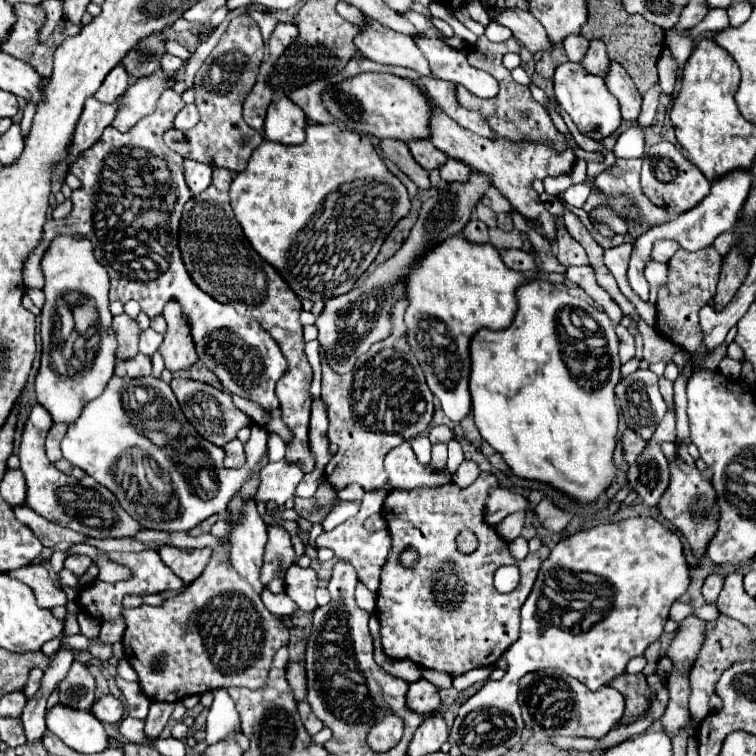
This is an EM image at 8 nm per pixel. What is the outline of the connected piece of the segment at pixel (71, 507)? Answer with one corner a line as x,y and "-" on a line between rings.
35,405
23,429
19,459
21,459
21,471
27,479
27,505
35,509
35,513
45,517
47,521
53,521
57,525
69,527
73,531
79,531
95,539
135,537
139,531
143,531
143,527
119,505
115,495
107,487
99,485
93,477
85,475
79,481
55,469
55,465
47,459
43,449
47,429
51,429
51,425
53,421
47,409
43,409
41,405

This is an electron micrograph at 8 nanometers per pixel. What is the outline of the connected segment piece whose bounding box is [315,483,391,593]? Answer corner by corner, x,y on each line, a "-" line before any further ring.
385,483
385,485
379,487
379,489
367,491
365,497
363,497
363,501
361,501
361,511
359,511
357,515
347,519
345,523
341,523
339,527
335,527
333,531
319,535
317,541
315,541
315,545
319,545
319,547
329,547
329,549
333,549
337,559
347,561
347,563
353,563
353,567
355,567
355,571
357,571
357,579
359,579
361,583
365,583
367,589
373,591
373,593
379,589
379,573
381,573
381,569
383,569
383,565
385,565
385,561
387,561
387,553
391,551
391,533
387,533
387,529
371,533
371,531
367,531
367,529
363,527
363,521
365,521
369,515
381,511
381,507
383,507
385,497
389,495
389,491
391,491
391,485
389,485
389,483

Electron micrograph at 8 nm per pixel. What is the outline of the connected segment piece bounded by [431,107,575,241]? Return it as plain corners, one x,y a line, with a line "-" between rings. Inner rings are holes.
439,107
433,109
433,121
431,121
431,141
433,145
443,151
447,157
463,161
465,165
469,165
473,171
483,173
489,177
489,181
493,183
493,187
497,187
501,191
503,197
509,199
511,207
521,213
529,223
539,223
541,233
545,239
553,241
557,227
555,227
555,217
543,207
539,205
539,195
533,189
533,181
535,179
545,179
549,175
559,175
563,171
561,163
567,163
567,171
573,167
575,163
575,155
571,151
571,147
567,147
563,153
555,153
553,149
549,149
545,143
539,145
527,145
527,143
511,143
507,139
483,139
477,137
475,133
459,127
451,117
447,117

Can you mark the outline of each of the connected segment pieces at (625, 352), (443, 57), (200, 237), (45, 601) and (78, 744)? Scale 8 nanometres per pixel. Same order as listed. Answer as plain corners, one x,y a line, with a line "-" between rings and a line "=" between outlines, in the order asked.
617,325
617,337
619,337
621,363
627,363
629,359
635,357
635,339
631,337
631,333
623,325
=
427,31
425,37
415,37
415,43
429,59
433,77
463,85
477,97
495,97
499,93
499,85
489,73
471,67
459,49
445,45
433,31
=
213,169
213,181
207,191
197,197
191,197
183,209
181,227
179,227
179,247
183,261
187,265
193,281
221,303
235,307
239,315
247,315
261,323
261,327
277,341
285,359
289,361
289,371
277,383
277,397
281,401
283,421
295,433
291,445
287,447
287,459
311,473
315,469
315,455
309,449
307,429
309,429
309,409
311,409
311,365
305,357
303,329
299,321
301,301
291,291
291,287
281,279
277,269
269,265
247,241
235,213
229,205
229,185
233,173
229,169
=
27,565
7,573
9,577
29,585
37,597
37,605
43,609
53,609
67,603
67,597
61,587
55,587
47,569
43,565
=
57,703
47,713
47,729
79,753
101,753
109,747
103,723
89,711
67,709

